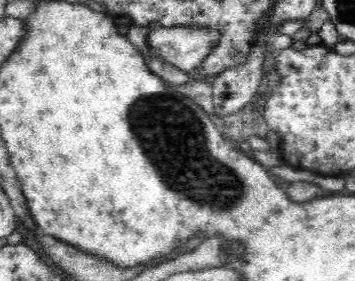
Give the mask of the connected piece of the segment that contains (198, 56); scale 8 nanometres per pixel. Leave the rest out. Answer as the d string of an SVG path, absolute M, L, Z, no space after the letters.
M172 26L162 27L150 31L147 35L149 56L156 56L160 60L172 64L182 71L190 72L203 65L204 57L208 57L220 41L220 32L208 26Z

